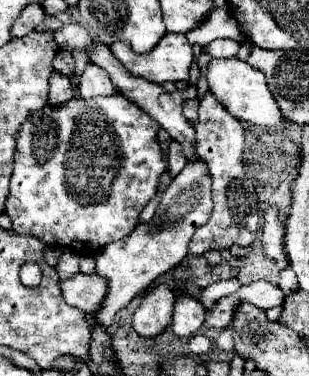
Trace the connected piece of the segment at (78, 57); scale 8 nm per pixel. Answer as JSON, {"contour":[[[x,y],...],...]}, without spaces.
{"contour":[[[74,50],[71,52],[74,60],[75,60],[75,72],[74,72],[74,77],[70,78],[74,92],[77,93],[77,86],[79,83],[79,76],[85,69],[85,66],[87,66],[89,62],[88,56],[84,52],[80,52],[77,50]]]}

